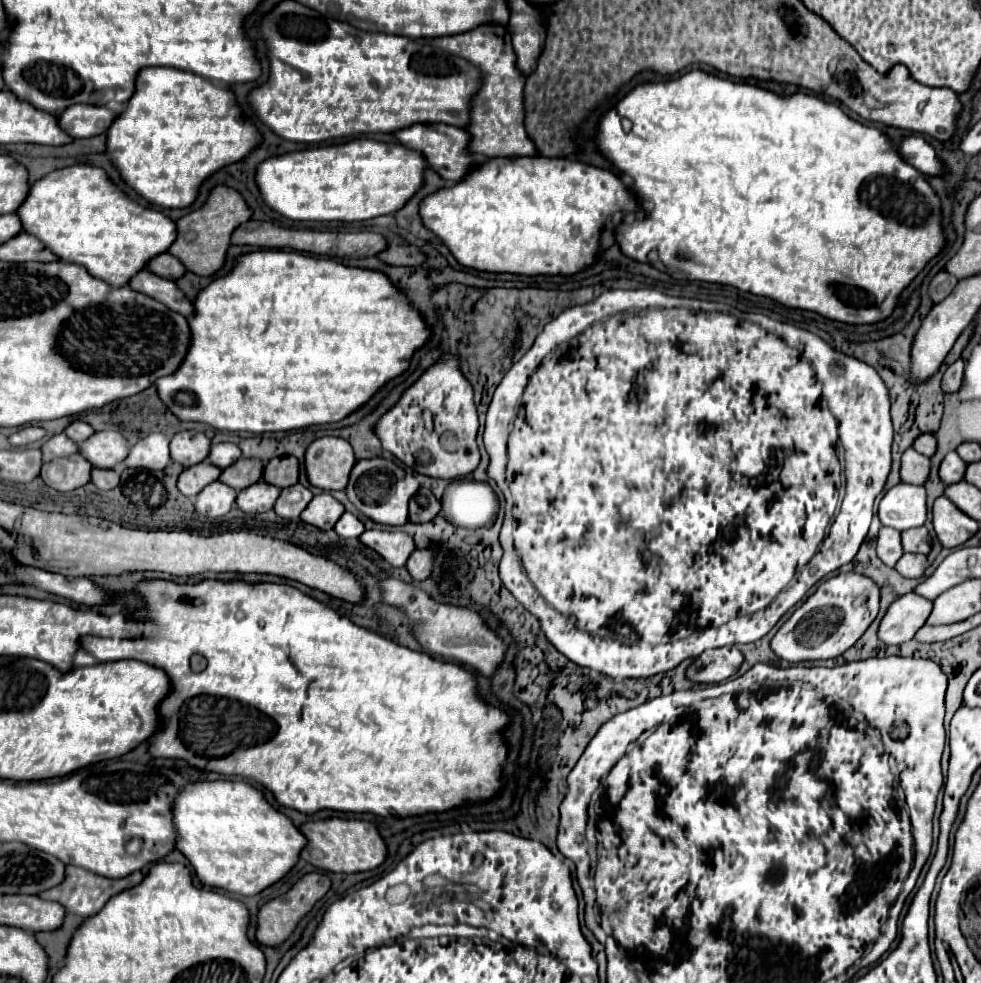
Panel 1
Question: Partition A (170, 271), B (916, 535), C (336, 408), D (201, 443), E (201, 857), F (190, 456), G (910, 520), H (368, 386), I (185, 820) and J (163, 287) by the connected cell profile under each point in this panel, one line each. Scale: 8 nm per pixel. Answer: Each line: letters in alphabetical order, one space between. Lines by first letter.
A
B
C H
D F
E I
G
J

